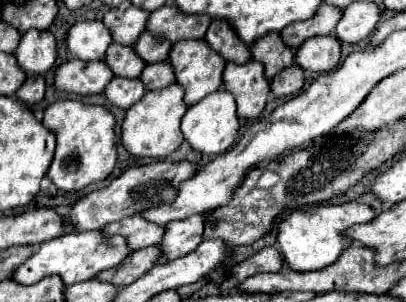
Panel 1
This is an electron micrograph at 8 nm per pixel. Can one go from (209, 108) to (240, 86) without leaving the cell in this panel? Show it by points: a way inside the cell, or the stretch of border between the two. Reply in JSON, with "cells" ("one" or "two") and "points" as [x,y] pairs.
{"cells":"two","points":[[223,88],[226,89],[227,92],[233,93],[233,96],[236,98],[238,117],[242,121]]}

